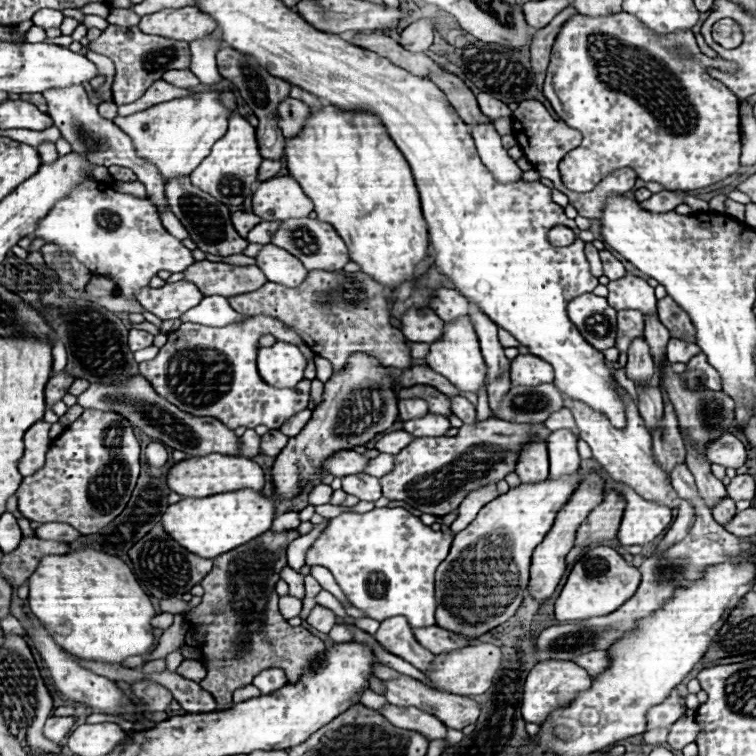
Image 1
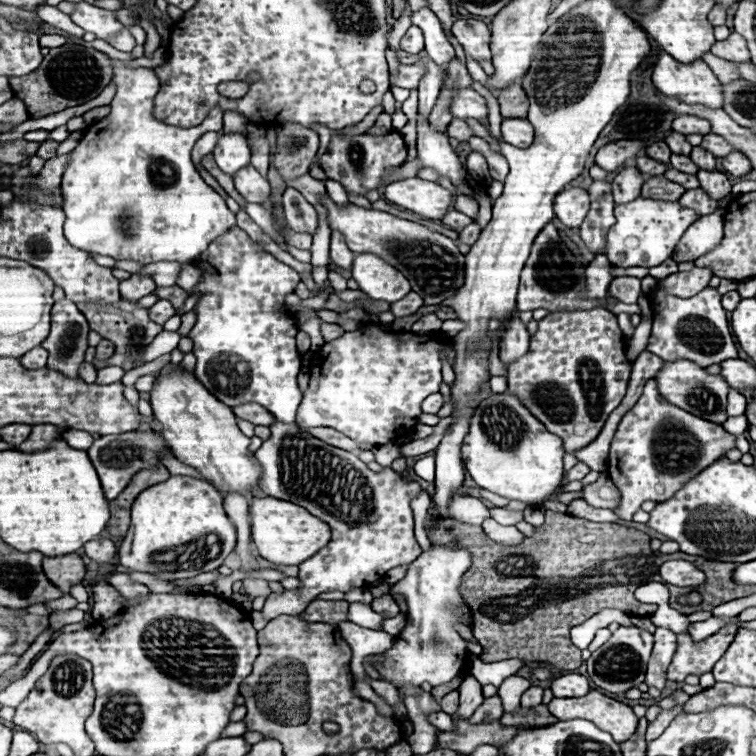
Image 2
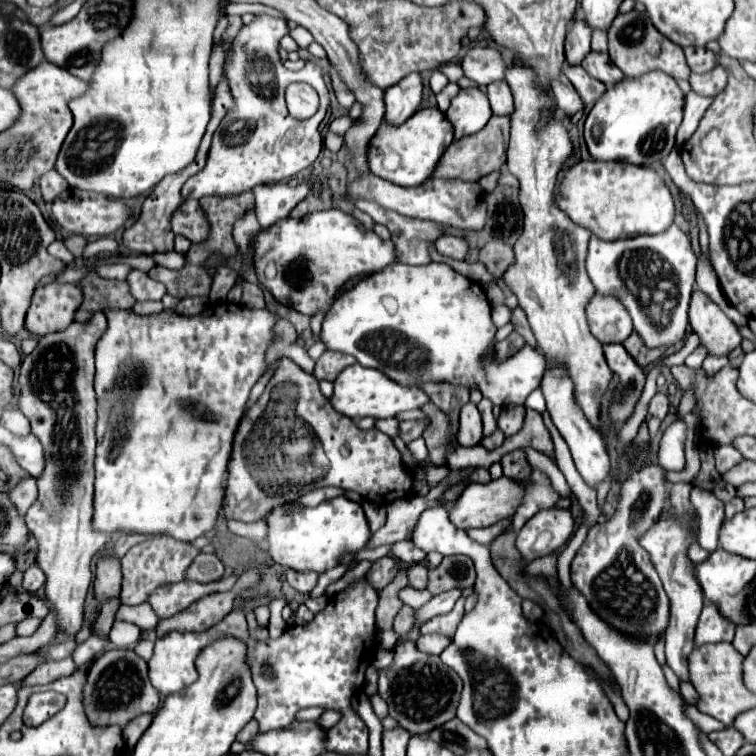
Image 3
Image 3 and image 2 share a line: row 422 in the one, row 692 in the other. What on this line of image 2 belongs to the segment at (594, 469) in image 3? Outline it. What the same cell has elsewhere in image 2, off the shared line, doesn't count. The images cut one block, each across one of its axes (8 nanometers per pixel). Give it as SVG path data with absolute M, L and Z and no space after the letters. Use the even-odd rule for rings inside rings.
M566 674L552 682L552 692L556 698L582 698L590 690L590 682L582 674Z

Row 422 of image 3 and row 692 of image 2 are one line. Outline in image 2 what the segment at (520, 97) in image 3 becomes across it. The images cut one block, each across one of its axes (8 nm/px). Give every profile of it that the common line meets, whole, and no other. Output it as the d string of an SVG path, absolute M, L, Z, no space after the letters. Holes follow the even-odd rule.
M596 690L582 698L554 698L548 704L548 710L558 720L590 720L600 730L610 732L618 744L628 740L638 726L638 718L630 706L612 700Z

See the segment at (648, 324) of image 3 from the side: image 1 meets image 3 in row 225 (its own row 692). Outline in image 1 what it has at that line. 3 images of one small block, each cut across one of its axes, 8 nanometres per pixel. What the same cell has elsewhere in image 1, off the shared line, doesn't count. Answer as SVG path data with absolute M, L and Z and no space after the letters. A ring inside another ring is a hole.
M674 690L672 696L668 696L668 700L664 700L664 704L658 704L656 708L652 708L652 712L648 712L648 730L670 728L670 724L674 724L678 718L682 718L684 712L686 712L684 698L680 698Z

